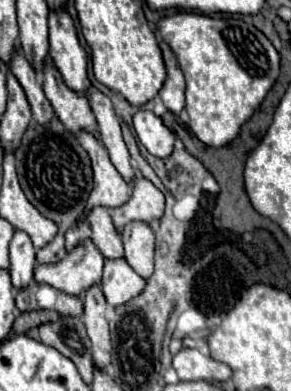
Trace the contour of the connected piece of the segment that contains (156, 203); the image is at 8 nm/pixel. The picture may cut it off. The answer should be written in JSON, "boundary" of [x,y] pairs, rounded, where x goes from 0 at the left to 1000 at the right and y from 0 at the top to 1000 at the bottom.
{"boundary":[[[471,450],[443,517],[381,537],[381,558],[402,593],[416,598],[423,578],[443,568],[491,563],[498,573],[519,573],[526,563],[553,563],[560,532],[567,532],[567,501],[512,460]]]}

